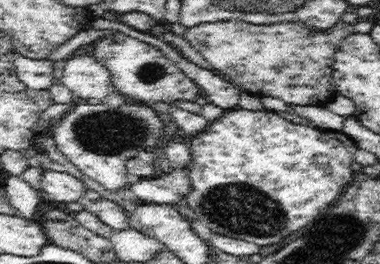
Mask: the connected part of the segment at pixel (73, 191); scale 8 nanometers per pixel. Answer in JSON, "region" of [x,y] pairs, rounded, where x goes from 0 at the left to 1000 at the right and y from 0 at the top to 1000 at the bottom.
{"region":[[[158,633],[124,644],[111,674],[111,742],[163,769],[218,761],[226,701]]]}

